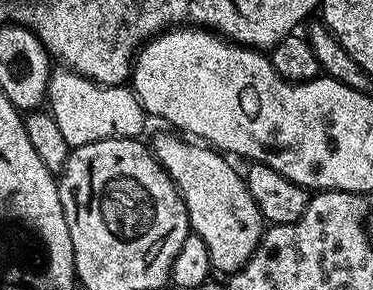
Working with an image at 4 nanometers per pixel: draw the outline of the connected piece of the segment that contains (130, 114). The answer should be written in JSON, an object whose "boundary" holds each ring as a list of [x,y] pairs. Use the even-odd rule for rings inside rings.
{"boundary":[[[58,69],[50,76],[46,90],[48,110],[64,132],[64,141],[73,149],[92,141],[137,139],[146,127],[148,116],[129,86],[109,87],[69,69]]]}

